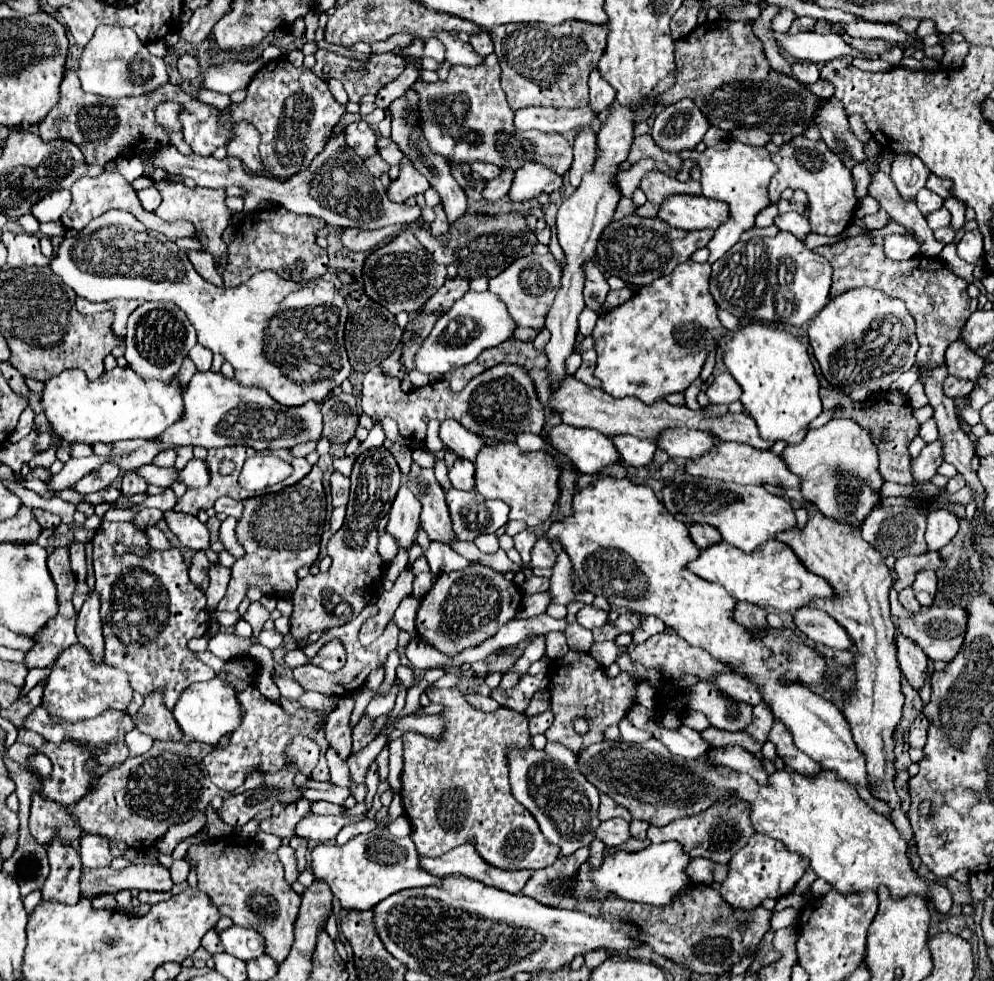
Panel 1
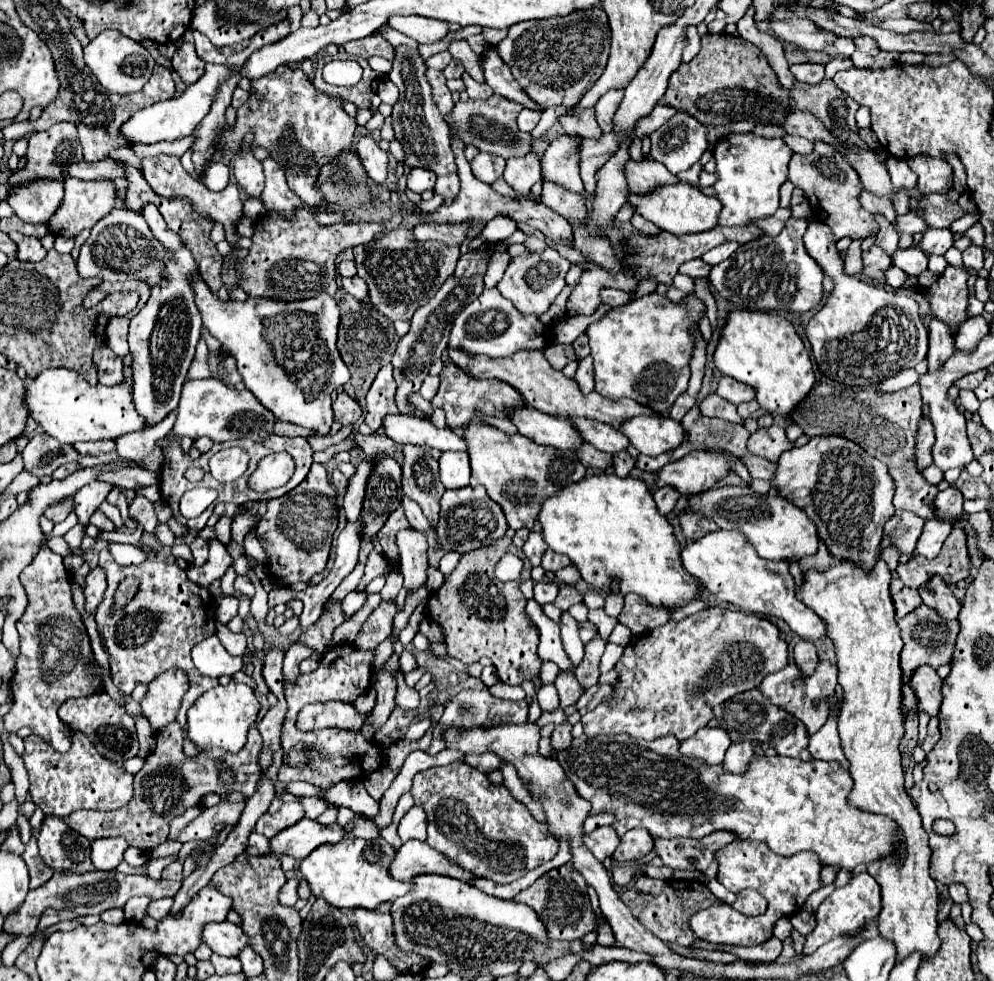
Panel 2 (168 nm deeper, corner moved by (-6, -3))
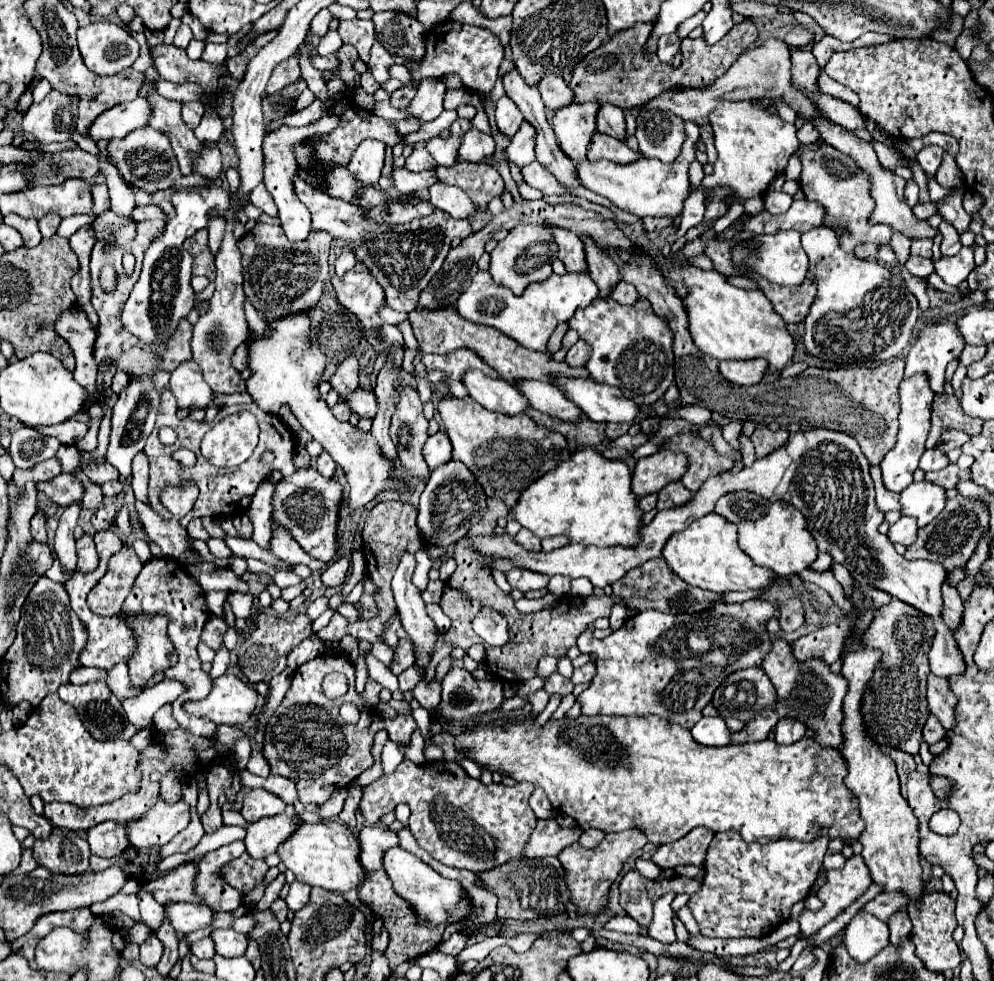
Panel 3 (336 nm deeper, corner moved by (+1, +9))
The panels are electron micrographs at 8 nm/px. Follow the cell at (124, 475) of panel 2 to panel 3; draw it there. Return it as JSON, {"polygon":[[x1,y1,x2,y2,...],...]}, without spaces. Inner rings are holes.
{"polygon":[[60,445,60,449,56,451,56,459,66,473,72,473,76,467,80,467,80,455,74,445]]}

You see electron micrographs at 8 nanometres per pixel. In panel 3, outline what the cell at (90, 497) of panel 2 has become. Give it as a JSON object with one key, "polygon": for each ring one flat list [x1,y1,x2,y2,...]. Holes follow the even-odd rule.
{"polygon":[[72,503,66,507,66,511,60,517,60,525,56,529,54,537,54,555,60,561,62,573,74,573,76,571,76,547,74,547,74,527,80,515,80,503]]}

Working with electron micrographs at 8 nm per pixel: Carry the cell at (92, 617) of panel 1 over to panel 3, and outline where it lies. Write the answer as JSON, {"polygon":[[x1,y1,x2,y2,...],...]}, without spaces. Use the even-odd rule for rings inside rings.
{"polygon":[[84,533,78,541,76,541,76,549,78,549,78,571,80,573,88,573,98,565,98,553,94,547,94,537]]}

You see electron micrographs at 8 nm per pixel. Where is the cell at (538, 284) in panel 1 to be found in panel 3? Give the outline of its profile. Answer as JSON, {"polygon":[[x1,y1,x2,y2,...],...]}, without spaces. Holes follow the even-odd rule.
{"polygon":[[520,223,508,231,506,239,498,241,498,245,490,253,490,257,492,257,492,261,490,261,492,279,498,285,508,287,516,295,520,295,526,289,526,285,534,283,534,281,544,281,546,277,550,277,552,261,558,257,558,245,546,227]]}

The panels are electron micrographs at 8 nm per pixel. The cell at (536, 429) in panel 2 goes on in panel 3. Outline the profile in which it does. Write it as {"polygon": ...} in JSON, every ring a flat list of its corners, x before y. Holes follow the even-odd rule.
{"polygon":[[466,371,466,375,462,375,462,383,468,395,490,411,516,415,526,411,526,407,530,407,524,395,520,395,516,387,512,387,508,381,500,377,492,379,482,375,482,371]]}

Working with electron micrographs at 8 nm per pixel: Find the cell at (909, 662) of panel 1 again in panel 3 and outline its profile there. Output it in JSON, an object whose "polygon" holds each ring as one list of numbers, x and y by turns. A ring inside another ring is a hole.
{"polygon":[[936,675,928,677,928,707,940,719,944,729,950,731,950,727,956,727,956,697,946,679]]}

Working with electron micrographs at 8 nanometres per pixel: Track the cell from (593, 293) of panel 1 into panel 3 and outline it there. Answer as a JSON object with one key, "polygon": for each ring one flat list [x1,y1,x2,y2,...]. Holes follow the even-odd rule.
{"polygon":[[626,281,618,283,618,285,614,287,614,291,612,291,612,299,616,299,616,301,622,303,622,305,632,305,632,303,636,303,638,297,640,297,640,295,638,295,636,287,634,287,632,283,626,283]]}

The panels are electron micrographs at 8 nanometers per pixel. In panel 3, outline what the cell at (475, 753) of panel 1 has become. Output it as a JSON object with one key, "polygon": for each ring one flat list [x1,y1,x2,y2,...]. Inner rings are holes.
{"polygon":[[404,759,392,775,382,775,374,783,362,787,358,811,374,825,382,815,394,811,398,803,406,803,412,811,408,827,418,847,448,867,476,873,522,857,528,835,536,825,534,811,528,805,532,791,532,783,516,783,514,787,502,783,482,785,470,779,458,763,452,763,452,767,446,761,416,765]]}

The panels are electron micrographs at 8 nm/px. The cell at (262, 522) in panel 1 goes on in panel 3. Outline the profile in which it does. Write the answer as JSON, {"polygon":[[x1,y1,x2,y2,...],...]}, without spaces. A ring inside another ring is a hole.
{"polygon":[[302,469,294,475,286,477,276,485,276,493,272,499,274,519,284,525,286,531,300,543,300,547,324,563,332,561,338,551,336,531,338,531,338,513,342,503,342,485,334,479,322,477,316,469]]}

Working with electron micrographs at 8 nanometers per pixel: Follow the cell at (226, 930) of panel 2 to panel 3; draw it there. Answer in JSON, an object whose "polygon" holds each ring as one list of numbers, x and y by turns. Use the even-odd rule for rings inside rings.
{"polygon":[[170,903,166,911,168,911,168,921,172,923,172,929,184,935,200,927,208,927,214,915,210,907,194,905,194,903]]}

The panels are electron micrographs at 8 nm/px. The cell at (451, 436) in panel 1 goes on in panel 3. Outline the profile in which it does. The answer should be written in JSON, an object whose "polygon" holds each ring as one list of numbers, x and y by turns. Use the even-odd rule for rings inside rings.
{"polygon":[[356,387,356,391,352,391,352,395,348,395,348,399,344,399,348,403,348,407,360,415,360,417,374,417,376,415,376,395,364,387]]}

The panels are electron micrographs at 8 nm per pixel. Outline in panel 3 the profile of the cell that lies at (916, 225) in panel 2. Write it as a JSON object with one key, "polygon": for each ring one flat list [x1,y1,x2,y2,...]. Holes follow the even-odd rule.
{"polygon":[[934,201,920,203,920,205,914,207,914,215,920,215,920,219,928,219,928,217,932,217,932,215,938,215,936,207,938,207,938,205,936,205]]}

